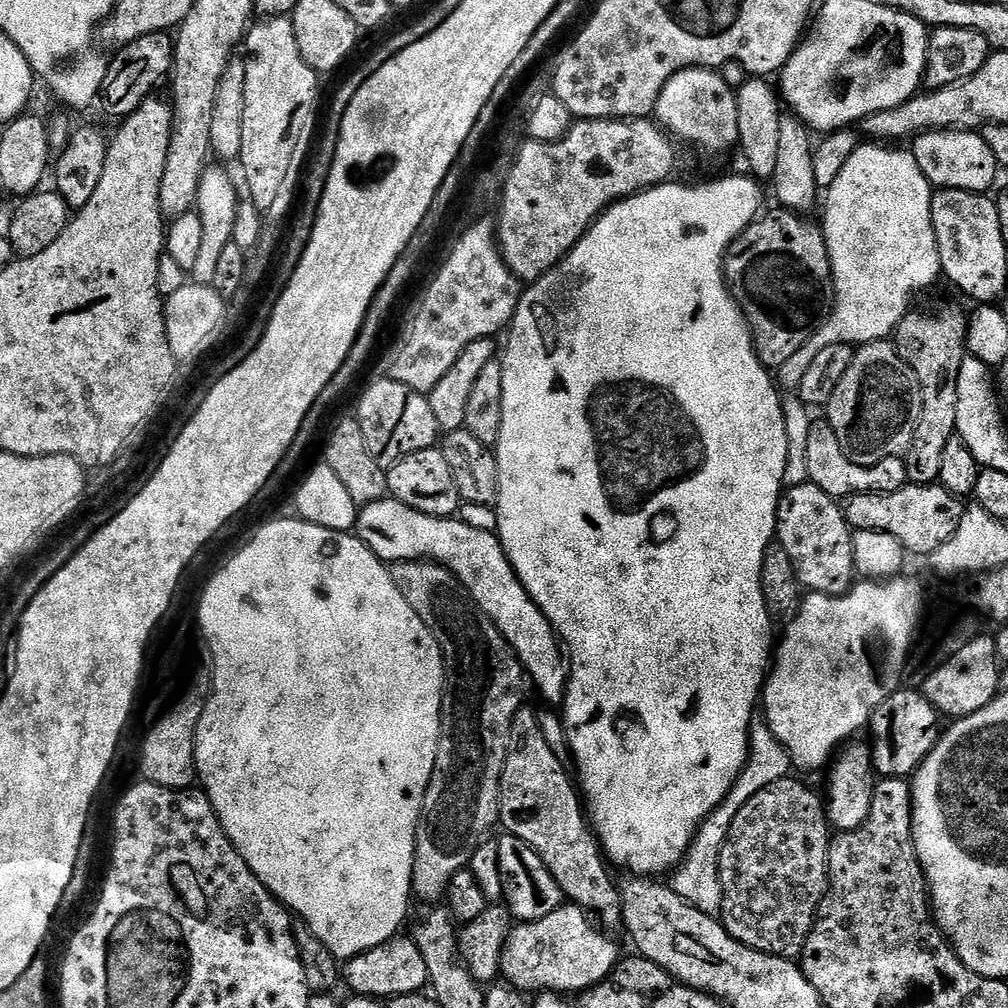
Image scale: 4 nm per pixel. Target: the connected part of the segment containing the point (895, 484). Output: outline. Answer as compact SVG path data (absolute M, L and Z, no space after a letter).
M824 418L817 419L810 426L810 439L806 446L806 466L809 481L826 490L826 494L837 498L847 498L859 492L893 492L909 483L904 456L891 456L874 466L858 466L858 462L850 462L827 419Z

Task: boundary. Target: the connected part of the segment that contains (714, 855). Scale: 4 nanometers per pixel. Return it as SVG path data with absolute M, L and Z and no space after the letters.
M760 718L753 719L752 730L748 734L748 761L744 764L744 769L738 774L730 794L726 794L723 802L700 822L700 828L696 831L696 837L688 847L684 859L671 873L670 886L686 903L702 910L702 914L719 917L722 910L720 855L734 817L738 815L738 810L742 810L742 806L746 806L746 802L750 802L750 798L754 798L754 794L758 794L758 790L766 790L770 782L789 779L793 768L790 754L778 742L778 738L774 738L767 723Z

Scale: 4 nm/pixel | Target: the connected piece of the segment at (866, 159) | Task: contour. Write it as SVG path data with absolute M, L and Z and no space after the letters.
M872 142L861 143L859 148L854 150L854 154L850 154L850 158L846 158L846 166L842 166L842 170L838 170L838 178L834 178L834 182L826 189L825 198L822 200L822 208L824 204L824 220L822 219L822 227L824 237L826 238L826 246L830 254L830 262L832 263L832 281L836 287L836 300L832 303L832 312L828 315L827 320L821 328L813 334L806 342L806 346L802 346L802 350L798 350L798 354L793 354L789 360L782 362L782 366L775 369L774 376L778 381L779 387L784 390L799 389L802 377L806 375L806 369L810 367L810 362L814 362L814 358L818 355L818 350L826 350L826 346L834 346L835 344L851 344L859 346L861 344L869 344L875 340L887 340L896 331L896 327L902 322L902 318L910 311L908 304L912 300L915 292L920 292L923 288L928 288L937 279L941 279L940 255L938 254L938 246L934 238L934 226L932 225L932 194L933 187L922 174L922 170L918 170L918 162L914 158L914 154L910 150L899 152L896 146L877 146Z

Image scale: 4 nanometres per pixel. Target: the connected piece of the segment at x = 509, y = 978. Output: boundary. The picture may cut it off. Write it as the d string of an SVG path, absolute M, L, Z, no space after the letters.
M571 902L561 904L554 914L546 914L546 918L538 918L538 922L517 923L509 931L502 950L503 979L525 994L579 994L593 988L607 978L622 959L619 946L603 934L608 935L597 927L589 913Z

